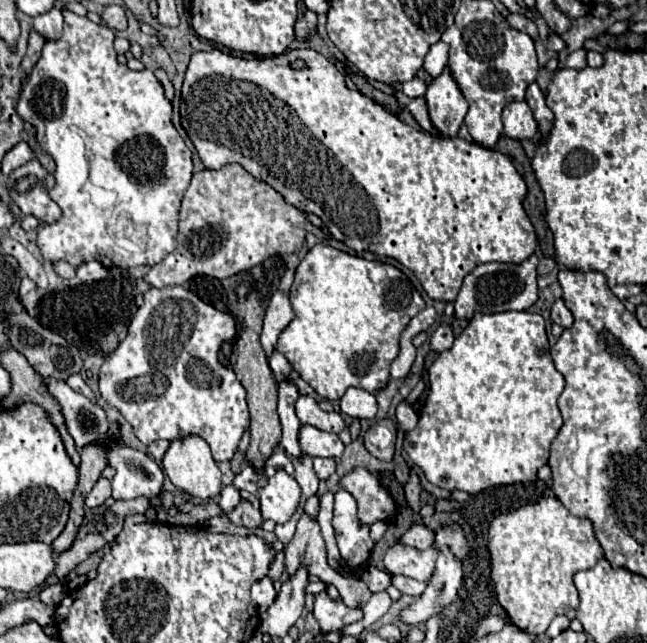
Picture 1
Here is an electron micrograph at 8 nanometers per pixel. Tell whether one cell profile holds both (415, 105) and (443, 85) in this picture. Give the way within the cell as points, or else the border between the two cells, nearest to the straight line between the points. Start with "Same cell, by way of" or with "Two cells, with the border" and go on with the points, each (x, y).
Two cells, with the border (424, 97), (427, 100), (431, 121), (433, 122), (433, 125), (437, 128), (437, 131), (439, 131), (440, 136)

